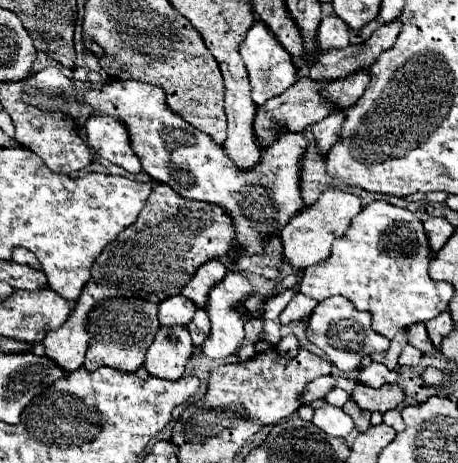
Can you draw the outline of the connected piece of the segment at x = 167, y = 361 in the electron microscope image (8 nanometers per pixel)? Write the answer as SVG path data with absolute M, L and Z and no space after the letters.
M161 326L145 356L145 368L157 378L177 380L193 354L193 342L185 326Z

